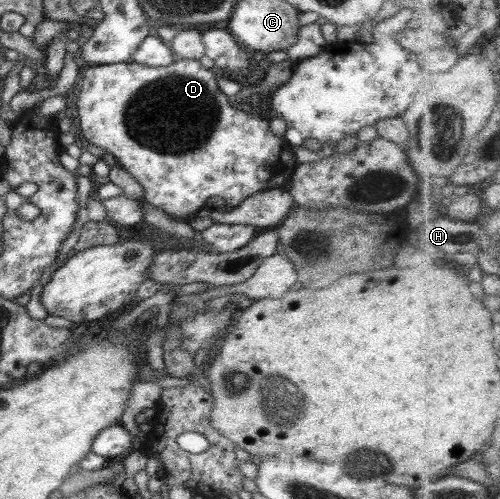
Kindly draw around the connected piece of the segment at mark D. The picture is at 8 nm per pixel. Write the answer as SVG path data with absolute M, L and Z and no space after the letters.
M177 58L167 67L135 62L89 66L83 69L83 85L77 96L81 142L113 154L117 163L141 184L143 200L185 222L198 216L206 202L219 196L229 206L239 206L253 193L283 187L298 165L292 147L270 129L269 121L235 109L219 90L217 72L203 68L199 60Z

